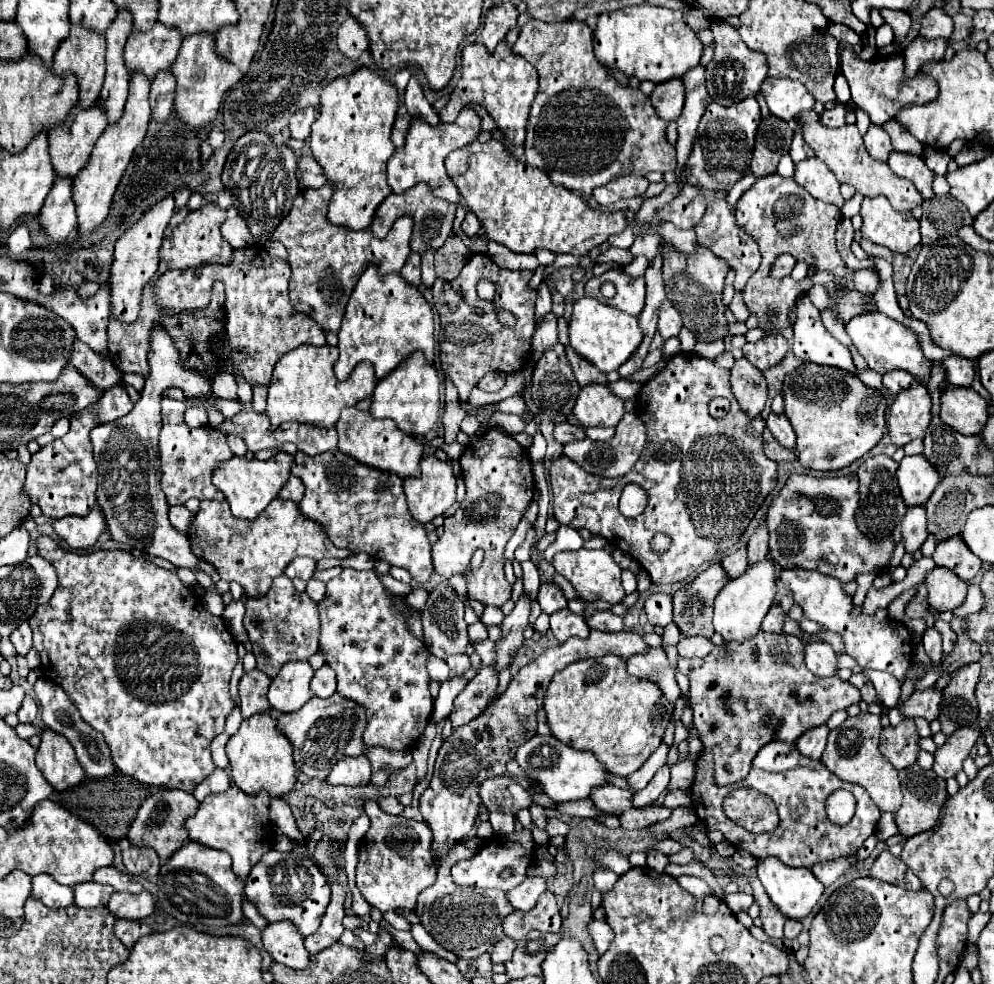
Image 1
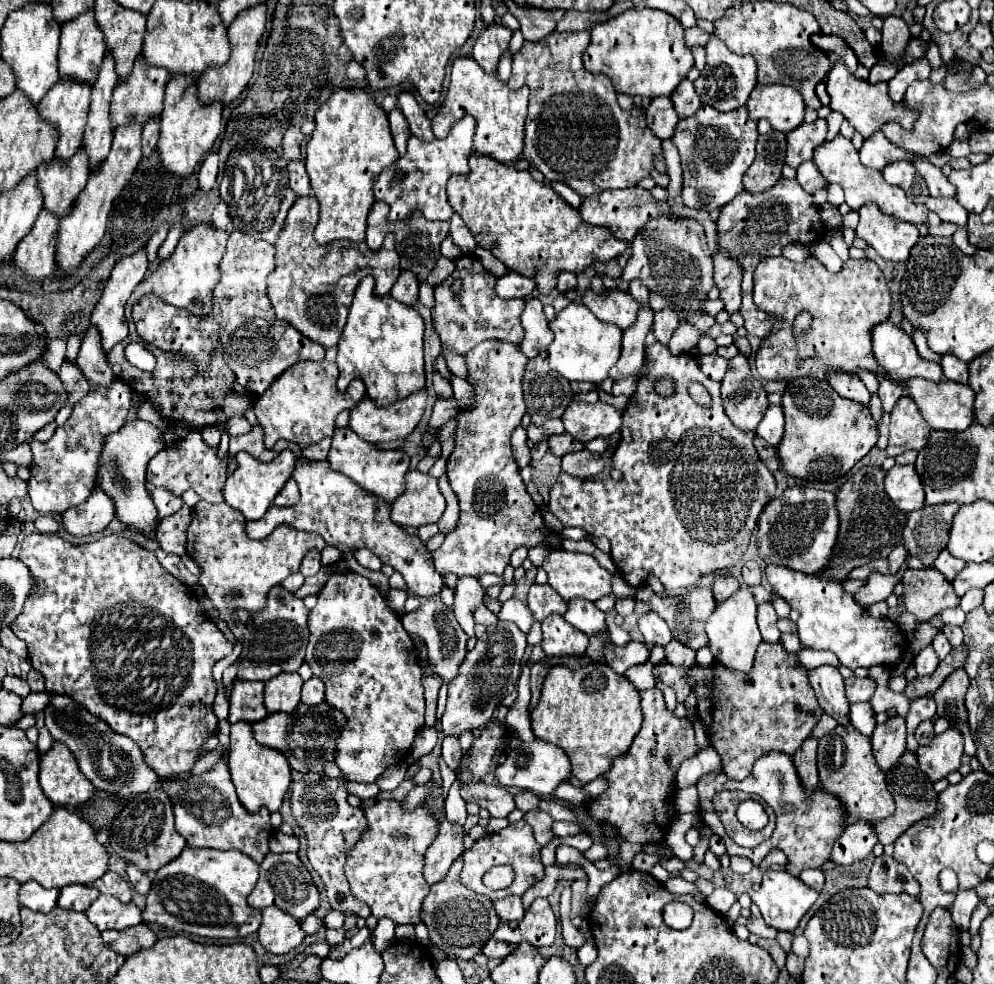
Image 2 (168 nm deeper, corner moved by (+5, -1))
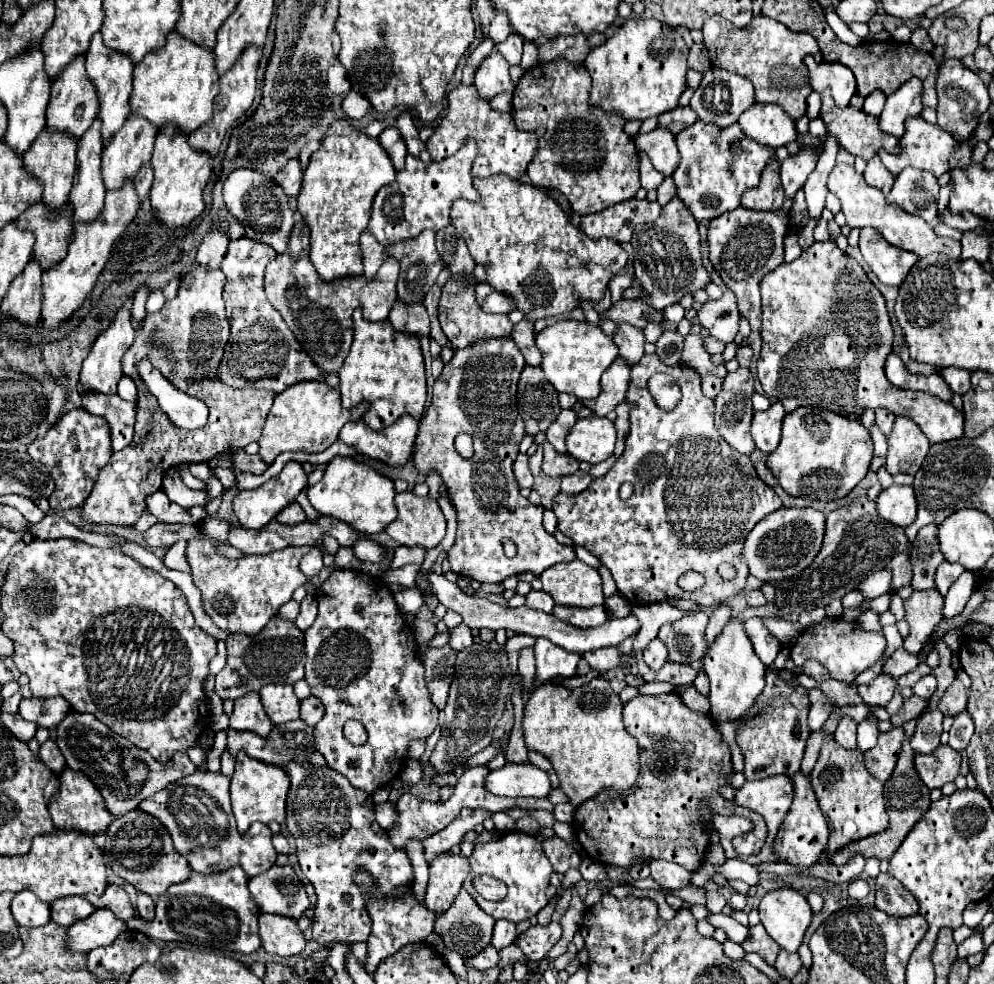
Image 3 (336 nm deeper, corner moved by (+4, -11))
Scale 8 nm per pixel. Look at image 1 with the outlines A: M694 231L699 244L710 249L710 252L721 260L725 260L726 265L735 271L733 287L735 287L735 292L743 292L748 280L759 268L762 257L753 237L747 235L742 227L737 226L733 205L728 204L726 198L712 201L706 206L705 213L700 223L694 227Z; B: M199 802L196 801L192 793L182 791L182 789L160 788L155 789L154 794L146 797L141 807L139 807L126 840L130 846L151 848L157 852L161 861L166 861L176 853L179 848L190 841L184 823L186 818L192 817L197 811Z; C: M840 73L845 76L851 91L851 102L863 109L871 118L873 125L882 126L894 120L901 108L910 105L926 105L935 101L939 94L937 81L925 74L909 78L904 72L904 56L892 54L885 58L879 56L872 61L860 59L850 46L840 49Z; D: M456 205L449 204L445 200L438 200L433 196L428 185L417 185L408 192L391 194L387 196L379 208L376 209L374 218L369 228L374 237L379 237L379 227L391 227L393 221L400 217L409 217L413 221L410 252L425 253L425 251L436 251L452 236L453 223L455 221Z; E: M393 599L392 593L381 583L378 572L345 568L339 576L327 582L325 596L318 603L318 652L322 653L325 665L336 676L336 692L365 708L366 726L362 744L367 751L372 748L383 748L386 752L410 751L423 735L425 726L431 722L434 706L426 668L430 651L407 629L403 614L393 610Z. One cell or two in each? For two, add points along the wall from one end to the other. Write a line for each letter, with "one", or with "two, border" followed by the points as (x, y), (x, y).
A: one
B: one
C: one
D: one
E: one

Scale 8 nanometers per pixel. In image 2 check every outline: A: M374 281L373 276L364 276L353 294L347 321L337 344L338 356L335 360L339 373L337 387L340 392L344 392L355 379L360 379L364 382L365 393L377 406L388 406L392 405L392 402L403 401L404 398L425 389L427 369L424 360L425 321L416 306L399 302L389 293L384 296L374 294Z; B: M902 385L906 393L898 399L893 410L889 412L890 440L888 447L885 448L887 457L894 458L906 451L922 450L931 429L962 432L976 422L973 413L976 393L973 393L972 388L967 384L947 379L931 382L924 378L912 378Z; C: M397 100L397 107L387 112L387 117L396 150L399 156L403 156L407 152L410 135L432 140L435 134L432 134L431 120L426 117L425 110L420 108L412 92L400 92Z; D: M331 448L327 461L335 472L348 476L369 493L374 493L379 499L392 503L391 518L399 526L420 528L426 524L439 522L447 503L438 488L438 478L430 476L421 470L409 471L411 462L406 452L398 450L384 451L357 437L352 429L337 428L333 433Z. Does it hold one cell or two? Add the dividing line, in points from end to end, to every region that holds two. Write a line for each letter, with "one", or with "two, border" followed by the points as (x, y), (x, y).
A: one
B: two, border (906, 391), (915, 402), (920, 415), (931, 428)
C: two, border (397, 107), (405, 118), (411, 134)
D: two, border (409, 471), (405, 474), (403, 491), (392, 502)

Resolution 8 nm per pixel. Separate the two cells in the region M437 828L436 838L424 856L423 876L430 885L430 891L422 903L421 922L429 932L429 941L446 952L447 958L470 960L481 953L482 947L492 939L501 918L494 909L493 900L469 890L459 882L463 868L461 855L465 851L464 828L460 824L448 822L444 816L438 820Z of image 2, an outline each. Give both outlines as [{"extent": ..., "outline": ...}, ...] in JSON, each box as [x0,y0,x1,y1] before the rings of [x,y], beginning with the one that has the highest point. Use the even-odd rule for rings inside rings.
[{"extent":[423,816,465,885],"outline":[[[442,816],[437,828],[436,838],[428,846],[424,856],[423,876],[429,885],[444,879],[454,861],[465,851],[464,828],[460,824],[452,824]]]},{"extent":[421,857,501,961],"outline":[[[459,857],[444,879],[430,885],[430,891],[424,898],[421,908],[421,922],[426,925],[429,932],[429,941],[446,952],[447,958],[456,961],[470,960],[481,953],[482,947],[492,939],[501,922],[494,909],[493,900],[469,890],[459,882],[462,868],[463,858]]]}]

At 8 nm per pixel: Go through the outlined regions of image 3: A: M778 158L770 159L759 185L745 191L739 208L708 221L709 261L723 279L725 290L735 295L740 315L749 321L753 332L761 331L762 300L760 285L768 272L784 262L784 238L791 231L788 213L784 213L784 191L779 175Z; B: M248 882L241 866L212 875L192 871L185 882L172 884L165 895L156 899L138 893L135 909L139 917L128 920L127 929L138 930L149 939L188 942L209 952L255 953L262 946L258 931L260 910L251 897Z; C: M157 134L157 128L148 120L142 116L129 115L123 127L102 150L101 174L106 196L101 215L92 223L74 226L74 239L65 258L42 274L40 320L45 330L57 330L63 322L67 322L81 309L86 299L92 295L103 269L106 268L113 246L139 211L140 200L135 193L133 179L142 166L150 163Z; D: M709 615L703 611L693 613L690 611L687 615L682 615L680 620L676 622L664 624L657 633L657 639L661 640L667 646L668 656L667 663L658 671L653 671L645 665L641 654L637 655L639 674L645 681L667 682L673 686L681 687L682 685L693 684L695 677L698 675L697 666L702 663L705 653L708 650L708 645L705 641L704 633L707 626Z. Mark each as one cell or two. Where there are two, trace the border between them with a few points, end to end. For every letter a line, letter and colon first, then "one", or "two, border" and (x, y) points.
A: two, border (740, 207), (755, 210), (781, 209)
B: two, border (156, 899), (152, 920), (137, 917)
C: two, border (132, 181), (127, 179), (120, 187), (106, 191)
D: two, border (667, 661), (676, 661), (696, 666)

